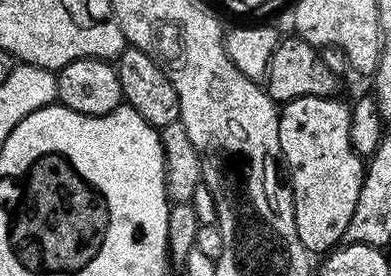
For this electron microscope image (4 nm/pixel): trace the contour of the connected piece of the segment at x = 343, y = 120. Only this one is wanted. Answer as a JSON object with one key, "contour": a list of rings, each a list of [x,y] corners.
{"contour":[[[297,97],[282,104],[279,112],[279,150],[285,160],[285,171],[293,193],[297,237],[301,237],[301,245],[305,245],[308,253],[327,253],[340,246],[345,229],[353,217],[353,209],[357,209],[357,193],[361,193],[365,163],[351,144],[350,120],[351,108],[346,102],[343,104],[339,97]]]}

